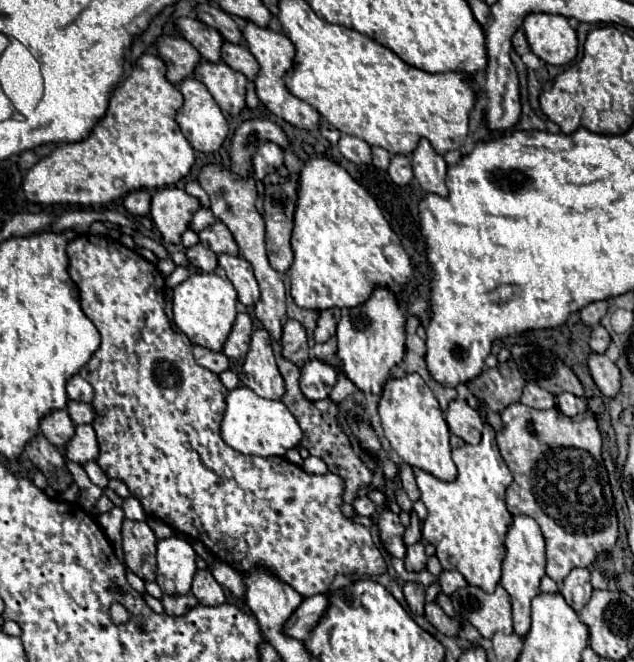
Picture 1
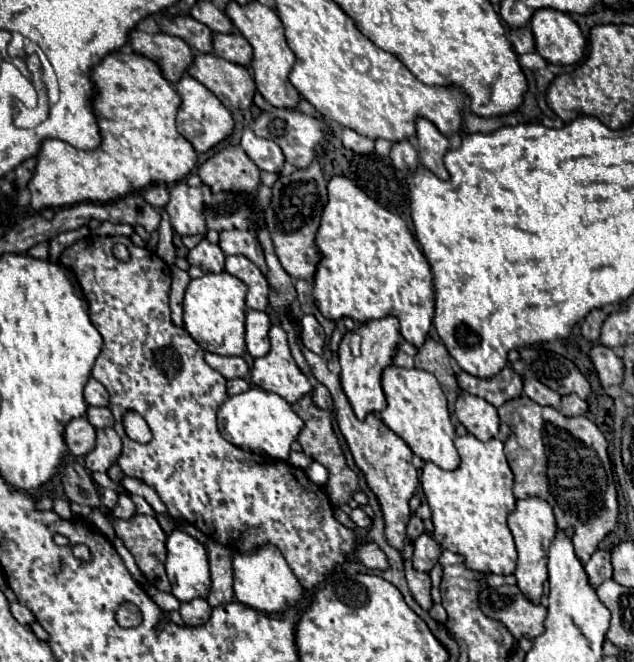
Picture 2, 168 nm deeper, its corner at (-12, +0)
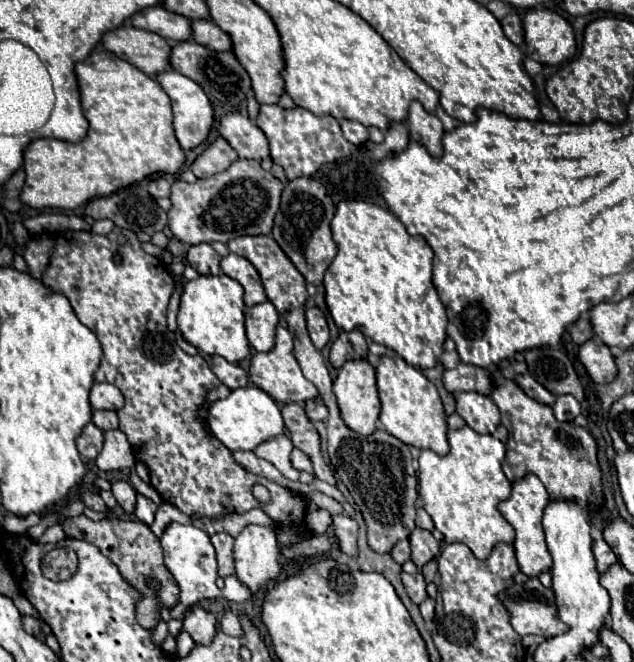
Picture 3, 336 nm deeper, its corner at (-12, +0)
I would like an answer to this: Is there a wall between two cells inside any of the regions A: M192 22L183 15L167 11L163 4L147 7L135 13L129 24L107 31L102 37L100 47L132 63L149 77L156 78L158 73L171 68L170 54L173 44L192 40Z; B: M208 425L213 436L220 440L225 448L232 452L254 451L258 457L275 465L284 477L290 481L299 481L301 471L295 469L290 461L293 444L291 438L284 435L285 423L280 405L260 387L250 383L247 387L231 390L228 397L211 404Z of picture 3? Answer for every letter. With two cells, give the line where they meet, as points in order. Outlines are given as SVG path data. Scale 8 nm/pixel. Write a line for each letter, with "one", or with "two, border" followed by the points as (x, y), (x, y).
A: two, border (129, 24), (138, 28), (149, 29), (163, 36), (172, 44)
B: two, border (283, 434), (264, 440), (253, 450)

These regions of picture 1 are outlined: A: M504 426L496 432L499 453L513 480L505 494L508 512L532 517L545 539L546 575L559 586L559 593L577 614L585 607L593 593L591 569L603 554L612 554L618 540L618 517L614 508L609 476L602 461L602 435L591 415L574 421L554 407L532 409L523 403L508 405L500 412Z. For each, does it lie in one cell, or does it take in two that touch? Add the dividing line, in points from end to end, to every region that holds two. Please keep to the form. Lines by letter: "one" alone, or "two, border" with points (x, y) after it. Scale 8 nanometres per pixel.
A: two, border (590, 569), (588, 567), (574, 568), (558, 585)

